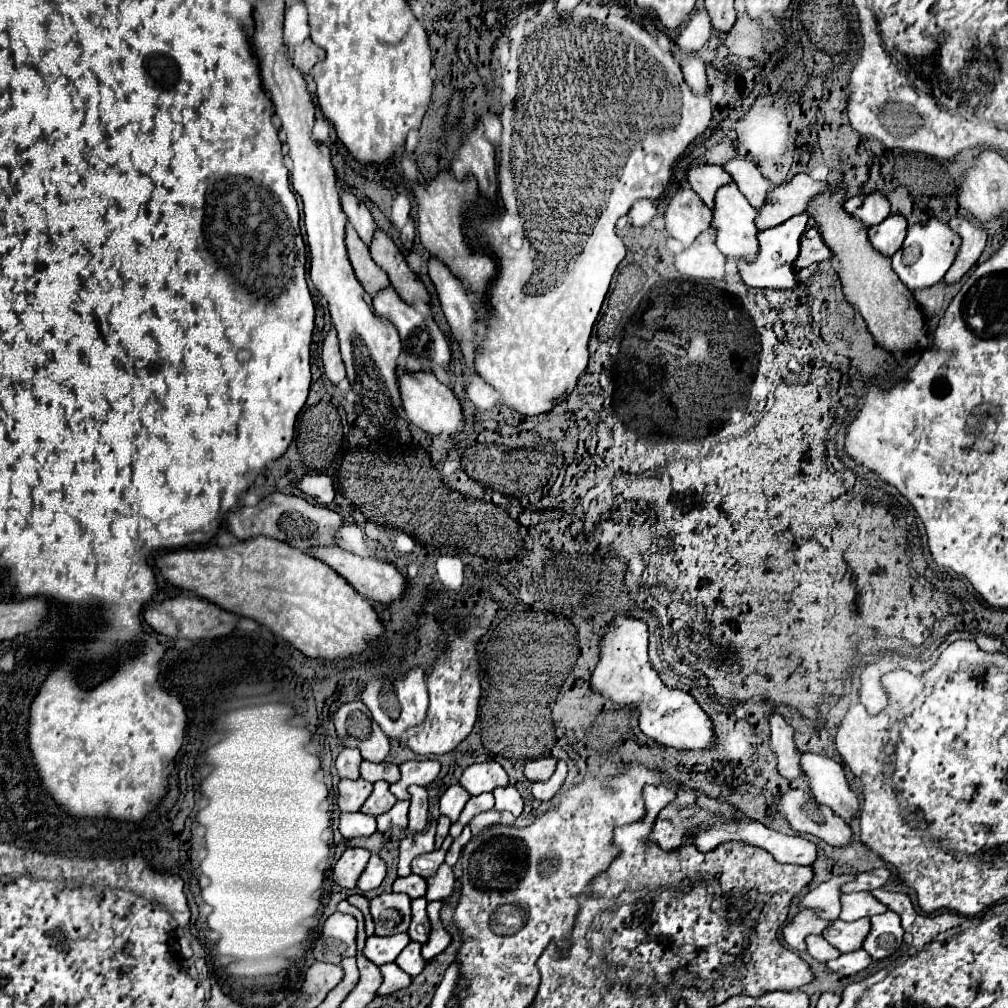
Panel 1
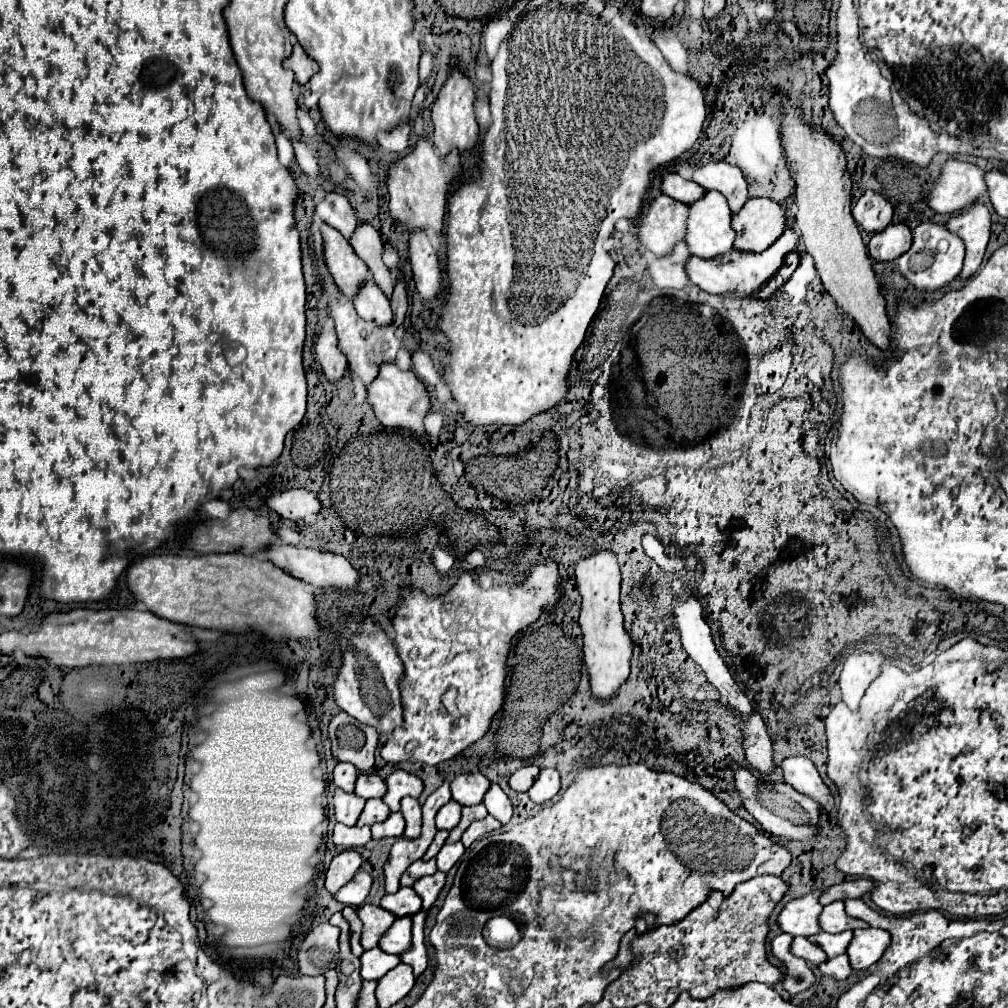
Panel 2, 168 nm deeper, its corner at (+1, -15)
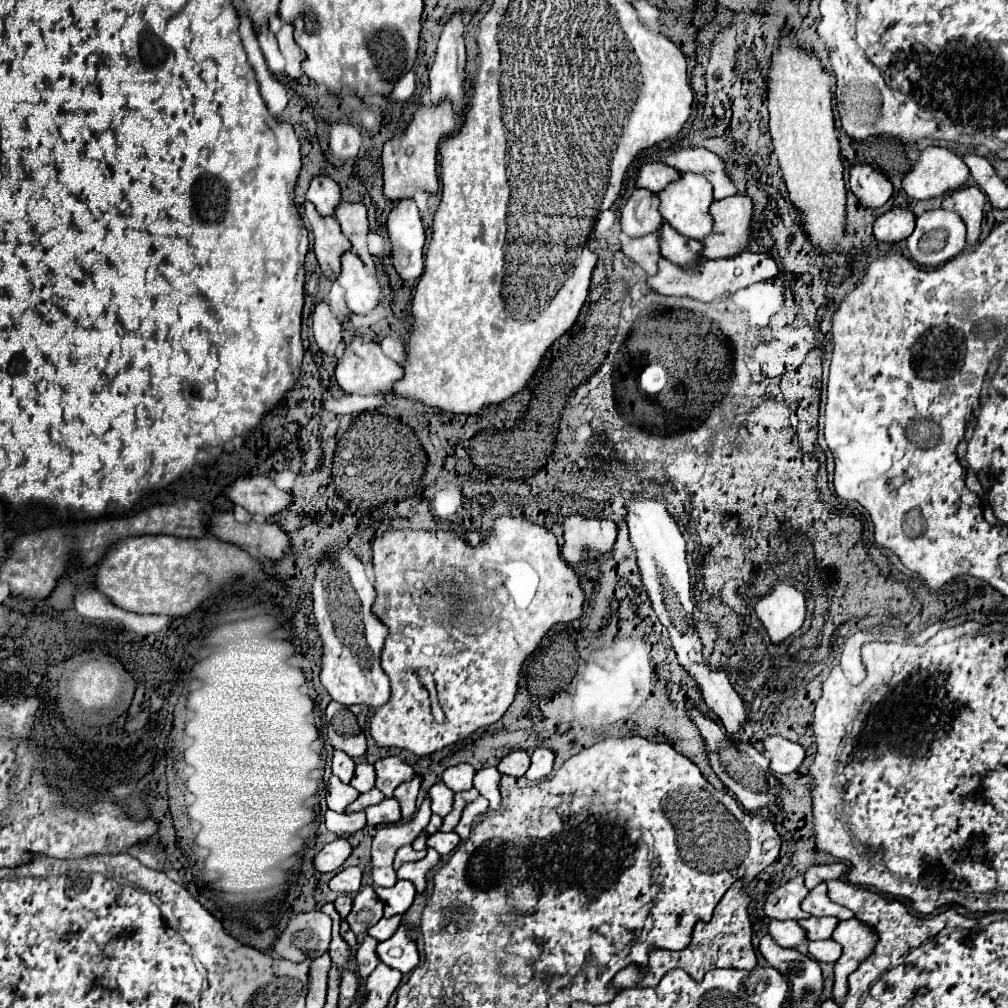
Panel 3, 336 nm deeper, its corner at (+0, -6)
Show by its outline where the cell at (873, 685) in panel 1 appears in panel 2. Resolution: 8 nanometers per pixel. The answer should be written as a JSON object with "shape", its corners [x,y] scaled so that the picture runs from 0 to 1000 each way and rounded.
{"shape":[[[855,647],[855,649],[843,649],[837,655],[835,667],[833,667],[833,685],[835,685],[835,694],[849,704],[857,685],[861,683],[861,679],[871,671],[873,667],[873,659],[879,655],[877,647]]]}

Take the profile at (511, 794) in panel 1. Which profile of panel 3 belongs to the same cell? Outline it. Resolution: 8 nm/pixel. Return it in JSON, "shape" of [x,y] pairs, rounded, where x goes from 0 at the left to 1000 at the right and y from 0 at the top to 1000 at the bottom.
{"shape":[[[491,761],[475,763],[469,775],[469,781],[485,795],[487,803],[497,803],[497,787],[495,787],[495,765]]]}

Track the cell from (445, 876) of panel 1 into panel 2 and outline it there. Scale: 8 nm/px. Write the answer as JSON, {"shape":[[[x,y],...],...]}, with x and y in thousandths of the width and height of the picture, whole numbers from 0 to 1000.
{"shape":[[[435,863],[433,867],[429,867],[429,869],[419,869],[419,871],[415,871],[415,873],[411,875],[409,881],[411,881],[413,887],[419,891],[419,903],[421,903],[421,905],[433,895],[435,887],[437,887],[437,883],[438,883],[438,879],[440,879],[440,871],[442,871],[442,867]]]}

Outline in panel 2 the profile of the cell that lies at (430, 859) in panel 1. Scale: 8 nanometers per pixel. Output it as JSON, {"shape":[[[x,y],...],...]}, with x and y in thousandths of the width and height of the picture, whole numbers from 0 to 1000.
{"shape":[[[429,851],[429,853],[425,853],[425,855],[421,855],[421,853],[413,853],[413,855],[409,855],[407,859],[405,859],[405,863],[401,865],[401,869],[397,871],[397,877],[399,879],[409,879],[415,871],[419,871],[419,869],[423,869],[423,867],[429,867],[429,865],[433,865],[435,861],[433,861],[433,853]]]}

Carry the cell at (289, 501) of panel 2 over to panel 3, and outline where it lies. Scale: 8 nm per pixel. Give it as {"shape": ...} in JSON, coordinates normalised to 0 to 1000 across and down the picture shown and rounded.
{"shape":[[[239,473],[235,475],[229,485],[225,487],[225,493],[233,501],[243,503],[251,511],[273,511],[281,505],[285,505],[291,499],[291,489],[277,485],[267,473]]]}

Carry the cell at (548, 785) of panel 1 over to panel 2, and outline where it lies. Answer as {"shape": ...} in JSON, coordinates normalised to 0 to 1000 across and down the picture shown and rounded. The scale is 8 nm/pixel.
{"shape":[[[538,762],[528,782],[524,784],[524,790],[532,798],[540,798],[546,796],[554,788],[554,784],[556,784],[556,768],[550,762]]]}

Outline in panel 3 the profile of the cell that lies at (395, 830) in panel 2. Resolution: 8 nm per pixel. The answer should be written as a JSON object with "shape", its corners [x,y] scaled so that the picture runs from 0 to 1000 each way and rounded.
{"shape":[[[382,793],[376,799],[364,801],[362,807],[364,807],[364,818],[368,820],[380,820],[398,814],[398,803],[392,793]]]}

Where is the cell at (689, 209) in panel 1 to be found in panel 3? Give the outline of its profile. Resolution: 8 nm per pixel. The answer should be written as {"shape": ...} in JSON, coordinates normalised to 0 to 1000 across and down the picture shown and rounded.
{"shape":[[[630,188],[630,191],[622,197],[616,207],[616,227],[624,235],[638,235],[644,231],[652,231],[656,221],[660,221],[654,211],[654,195],[644,188]]]}

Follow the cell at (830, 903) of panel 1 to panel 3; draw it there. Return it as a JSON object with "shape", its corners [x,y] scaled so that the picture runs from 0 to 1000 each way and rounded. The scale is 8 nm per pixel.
{"shape":[[[789,870],[769,882],[767,886],[761,888],[759,894],[759,908],[765,912],[799,912],[799,904],[795,902],[795,894],[803,888],[803,882],[799,880],[795,870]]]}

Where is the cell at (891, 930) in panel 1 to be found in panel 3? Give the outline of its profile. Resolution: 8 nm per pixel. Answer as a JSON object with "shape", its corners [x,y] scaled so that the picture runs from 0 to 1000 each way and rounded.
{"shape":[[[852,912],[834,914],[830,924],[826,924],[826,932],[834,936],[836,947],[828,955],[828,977],[826,977],[826,991],[832,995],[834,989],[840,985],[840,967],[846,965],[854,953],[862,949],[862,945],[870,939],[870,926],[864,918],[858,918]]]}

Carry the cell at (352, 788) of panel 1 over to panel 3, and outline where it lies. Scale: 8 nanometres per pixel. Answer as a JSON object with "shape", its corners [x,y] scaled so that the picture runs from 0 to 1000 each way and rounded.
{"shape":[[[328,769],[326,781],[324,781],[324,791],[322,791],[326,803],[330,803],[334,807],[342,807],[344,799],[348,799],[350,793],[354,793],[354,791],[356,791],[356,787],[352,785],[352,781],[342,779],[338,773]]]}

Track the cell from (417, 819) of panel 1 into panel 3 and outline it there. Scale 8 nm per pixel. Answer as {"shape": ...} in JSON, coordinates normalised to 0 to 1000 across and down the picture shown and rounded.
{"shape":[[[412,771],[410,775],[404,775],[400,779],[396,779],[392,783],[392,793],[396,795],[398,799],[398,809],[400,813],[408,813],[414,805],[414,787],[416,787],[416,779],[418,779],[418,773]]]}

